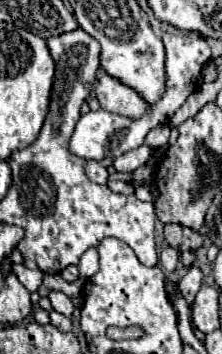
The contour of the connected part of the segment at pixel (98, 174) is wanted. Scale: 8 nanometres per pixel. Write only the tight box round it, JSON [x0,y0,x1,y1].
[85,160,107,184]

